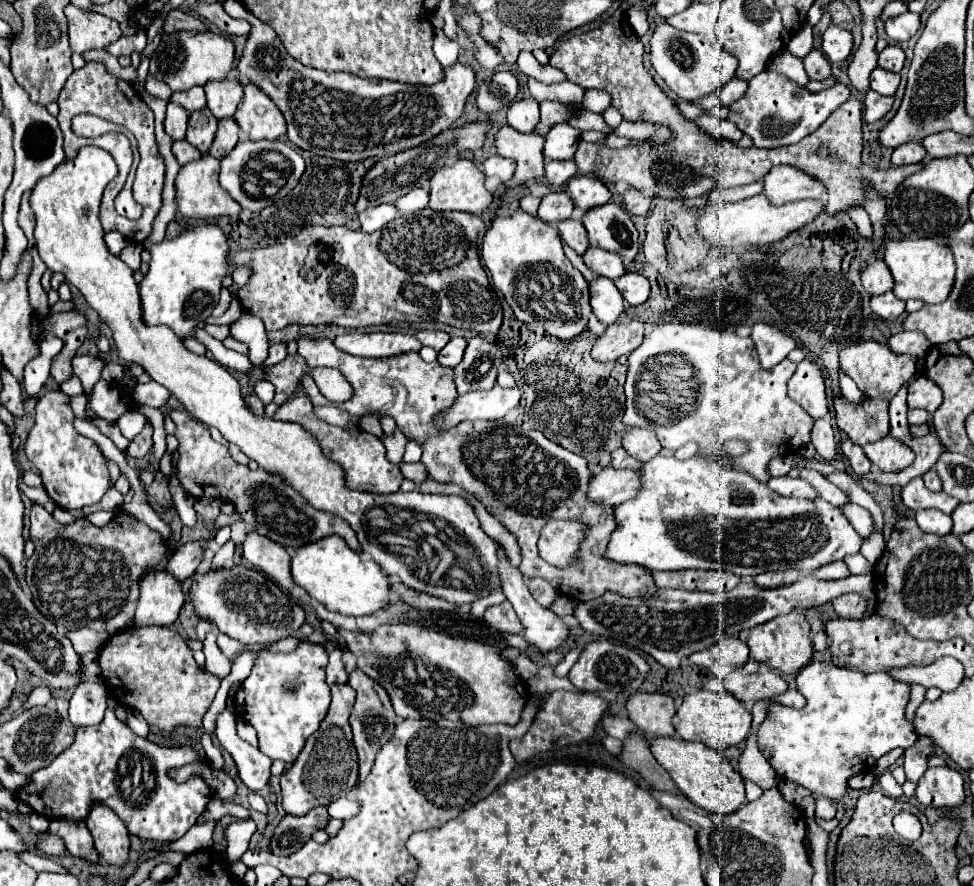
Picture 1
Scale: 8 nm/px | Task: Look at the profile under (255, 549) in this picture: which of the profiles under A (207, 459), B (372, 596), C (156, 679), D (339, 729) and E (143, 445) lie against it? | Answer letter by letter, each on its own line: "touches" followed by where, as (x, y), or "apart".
A: touches (272, 540)
B: touches (290, 571)
C: apart
D: apart
E: apart

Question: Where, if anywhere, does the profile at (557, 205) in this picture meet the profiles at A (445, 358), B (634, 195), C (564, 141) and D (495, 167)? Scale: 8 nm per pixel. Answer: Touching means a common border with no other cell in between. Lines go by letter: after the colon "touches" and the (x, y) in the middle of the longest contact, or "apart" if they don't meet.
A: apart
B: apart
C: apart
D: apart

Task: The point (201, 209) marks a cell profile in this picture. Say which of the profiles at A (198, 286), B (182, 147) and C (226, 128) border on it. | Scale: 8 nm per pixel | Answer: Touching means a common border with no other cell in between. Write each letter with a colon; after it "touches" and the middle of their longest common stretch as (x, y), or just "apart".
A: touches (204, 221)
B: touches (192, 161)
C: touches (214, 157)

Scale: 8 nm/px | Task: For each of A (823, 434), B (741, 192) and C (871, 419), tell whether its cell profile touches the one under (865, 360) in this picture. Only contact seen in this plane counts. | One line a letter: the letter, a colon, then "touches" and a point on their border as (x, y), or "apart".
A: apart
B: apart
C: touches (878, 398)

